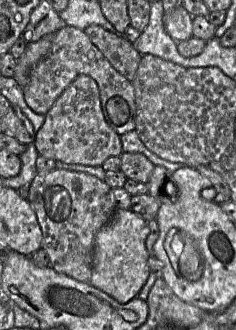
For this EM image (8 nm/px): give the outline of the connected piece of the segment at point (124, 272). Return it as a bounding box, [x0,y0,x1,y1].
[90,208,151,303]

